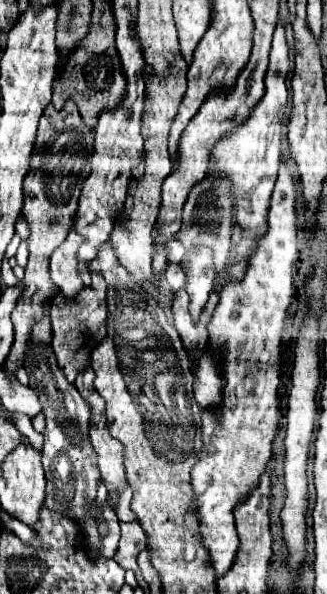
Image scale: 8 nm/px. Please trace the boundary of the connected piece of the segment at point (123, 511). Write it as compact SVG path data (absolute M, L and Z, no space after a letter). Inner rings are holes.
M124 487L122 493L118 491L118 499L116 499L116 505L114 505L118 521L136 521L136 515L130 509L130 501L132 501L130 487Z

